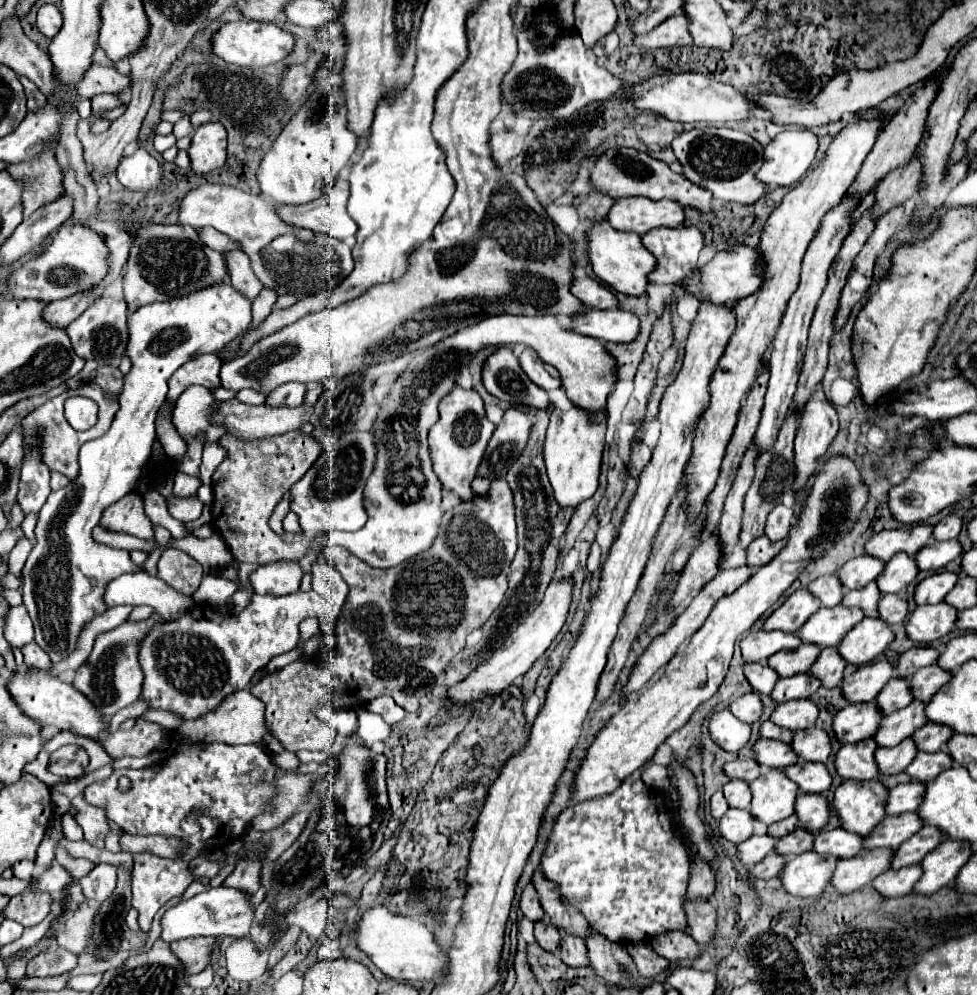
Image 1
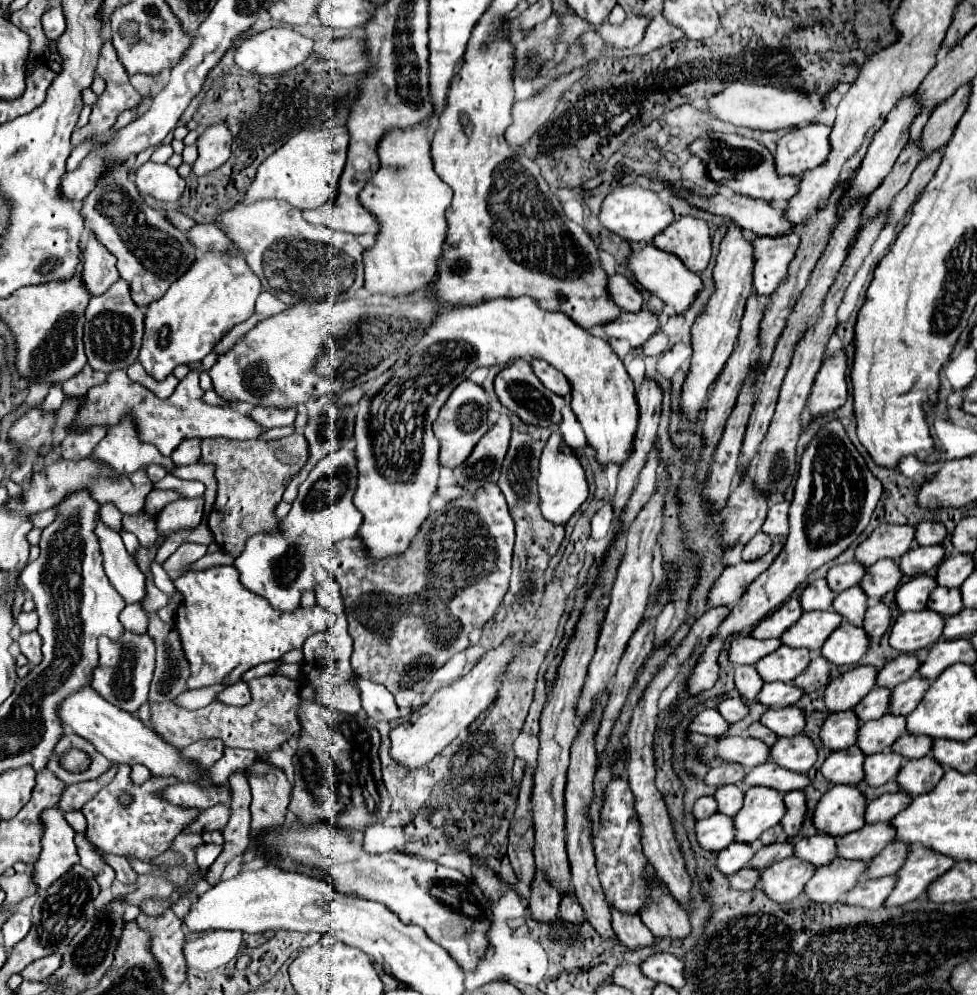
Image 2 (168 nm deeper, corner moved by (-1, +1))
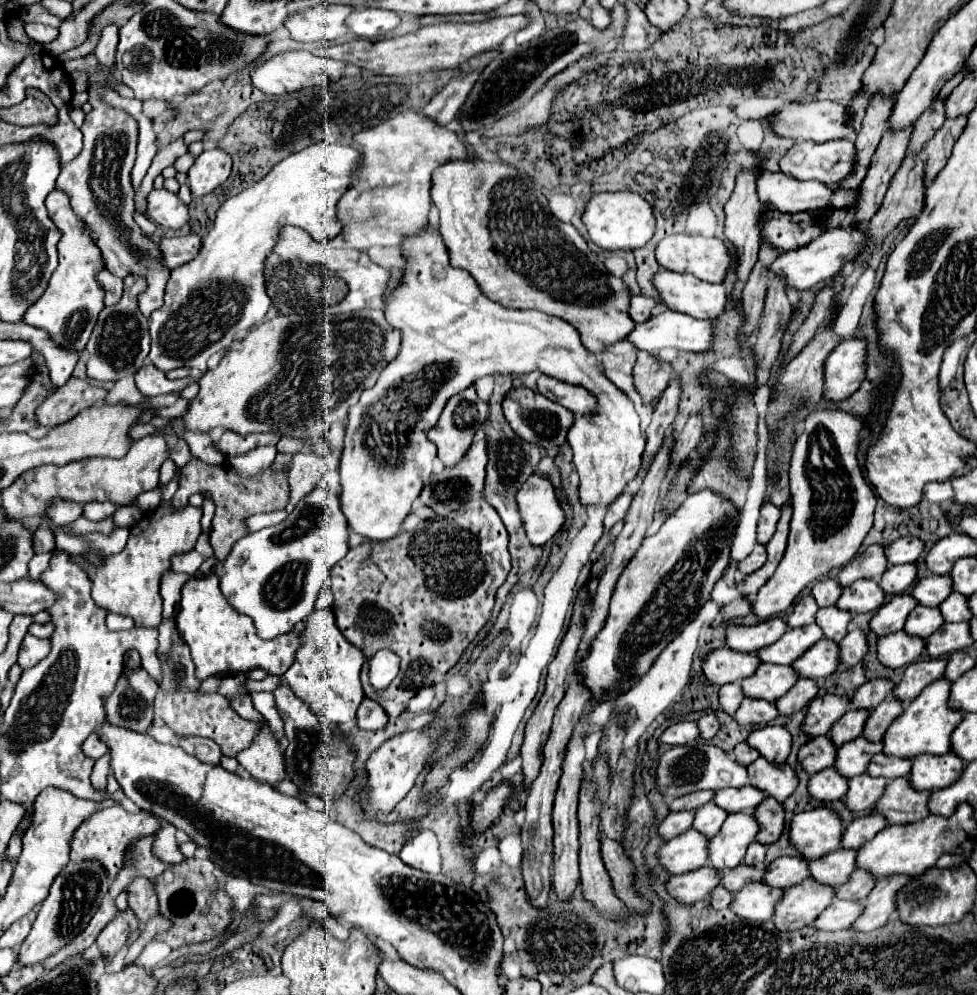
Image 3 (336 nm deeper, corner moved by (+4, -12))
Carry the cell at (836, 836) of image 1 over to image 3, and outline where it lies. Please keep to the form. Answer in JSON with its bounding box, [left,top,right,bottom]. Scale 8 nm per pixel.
[761,856,809,888]

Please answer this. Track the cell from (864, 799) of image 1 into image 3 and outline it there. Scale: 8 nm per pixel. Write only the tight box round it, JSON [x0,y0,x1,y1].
[789,806,843,860]

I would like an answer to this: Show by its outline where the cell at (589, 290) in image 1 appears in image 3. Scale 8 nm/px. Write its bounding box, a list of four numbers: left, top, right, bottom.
[629,294,661,322]

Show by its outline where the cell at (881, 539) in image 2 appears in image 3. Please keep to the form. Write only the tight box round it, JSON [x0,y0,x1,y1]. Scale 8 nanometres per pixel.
[837,546,887,588]

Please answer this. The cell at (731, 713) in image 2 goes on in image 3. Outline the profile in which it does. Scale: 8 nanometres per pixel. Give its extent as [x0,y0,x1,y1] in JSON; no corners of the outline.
[697,714,719,740]

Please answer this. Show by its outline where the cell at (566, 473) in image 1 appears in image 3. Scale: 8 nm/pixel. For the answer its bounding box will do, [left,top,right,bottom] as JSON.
[515,474,565,546]

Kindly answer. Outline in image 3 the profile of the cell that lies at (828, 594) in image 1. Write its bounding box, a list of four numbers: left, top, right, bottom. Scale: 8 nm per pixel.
[785,596,819,628]

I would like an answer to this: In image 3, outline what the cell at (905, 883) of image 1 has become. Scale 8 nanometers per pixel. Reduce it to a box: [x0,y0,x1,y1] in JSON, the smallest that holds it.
[813,900,863,930]

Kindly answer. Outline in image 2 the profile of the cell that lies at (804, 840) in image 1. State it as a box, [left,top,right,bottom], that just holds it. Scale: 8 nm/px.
[750,841,794,871]

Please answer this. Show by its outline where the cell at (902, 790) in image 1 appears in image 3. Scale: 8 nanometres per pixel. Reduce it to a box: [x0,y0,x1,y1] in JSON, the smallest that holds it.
[841,814,887,850]

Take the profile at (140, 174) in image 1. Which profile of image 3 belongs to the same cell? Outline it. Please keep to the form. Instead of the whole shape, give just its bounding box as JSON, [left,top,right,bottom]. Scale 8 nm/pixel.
[147,190,189,230]

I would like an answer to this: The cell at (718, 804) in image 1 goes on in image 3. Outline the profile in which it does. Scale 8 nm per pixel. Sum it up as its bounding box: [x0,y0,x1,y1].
[657,812,693,842]

